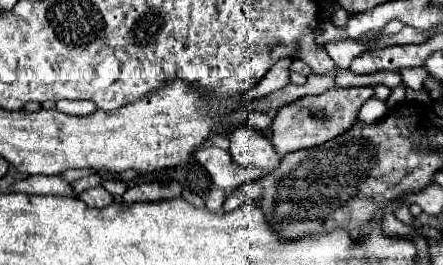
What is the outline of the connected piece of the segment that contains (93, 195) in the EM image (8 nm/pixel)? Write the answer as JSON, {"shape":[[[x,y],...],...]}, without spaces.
{"shape":[[[94,187],[94,189],[86,189],[80,199],[88,205],[88,207],[96,207],[96,209],[102,209],[102,207],[108,207],[110,203],[114,203],[114,197],[104,189],[104,187]]]}

